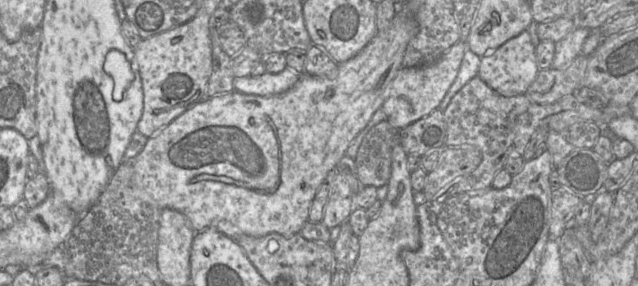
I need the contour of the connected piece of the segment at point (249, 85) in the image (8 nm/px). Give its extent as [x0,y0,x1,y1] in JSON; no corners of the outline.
[234,67,301,96]

